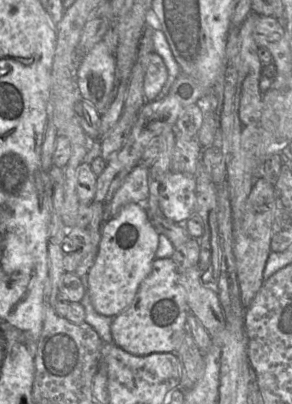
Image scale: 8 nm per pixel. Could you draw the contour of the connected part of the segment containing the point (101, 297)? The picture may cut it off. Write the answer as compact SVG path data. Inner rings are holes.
M129 203L117 215L105 221L101 228L101 239L93 266L87 274L91 303L97 313L114 318L132 303L143 280L150 274L153 261L157 258L160 233L151 224L143 205Z

